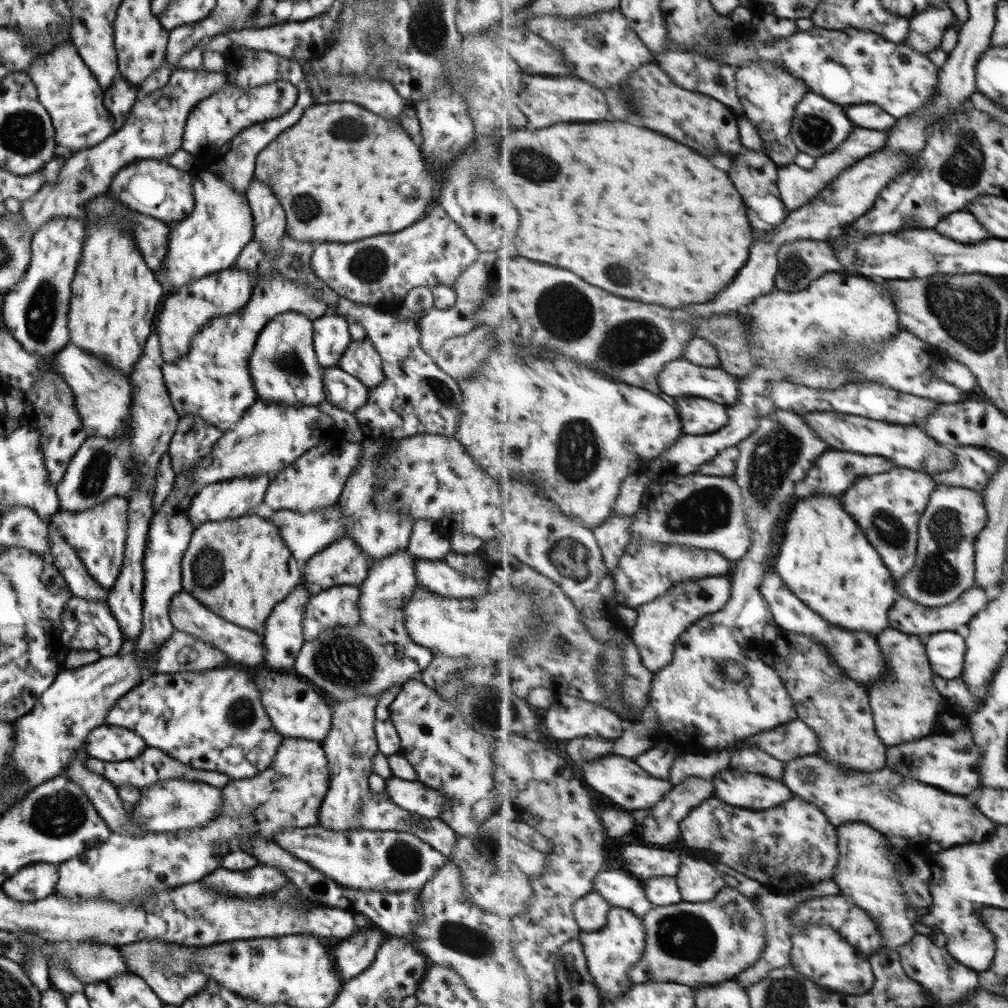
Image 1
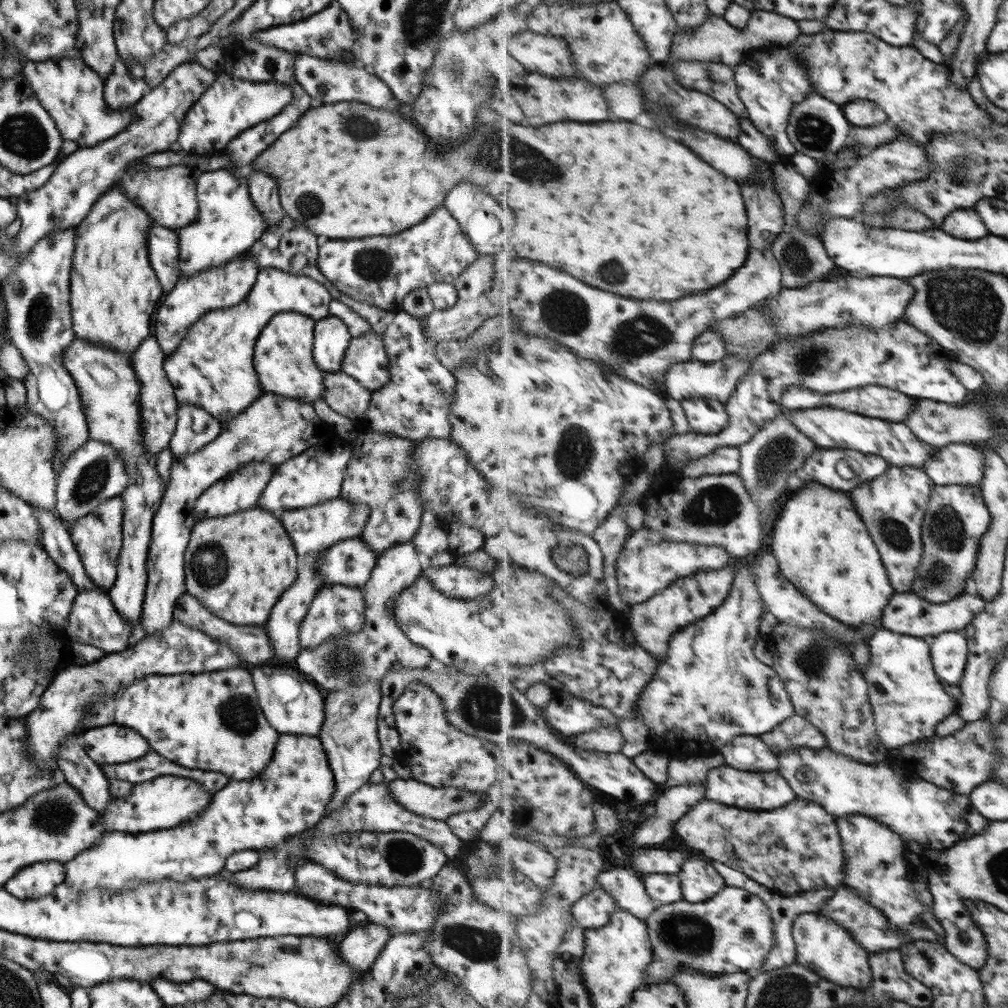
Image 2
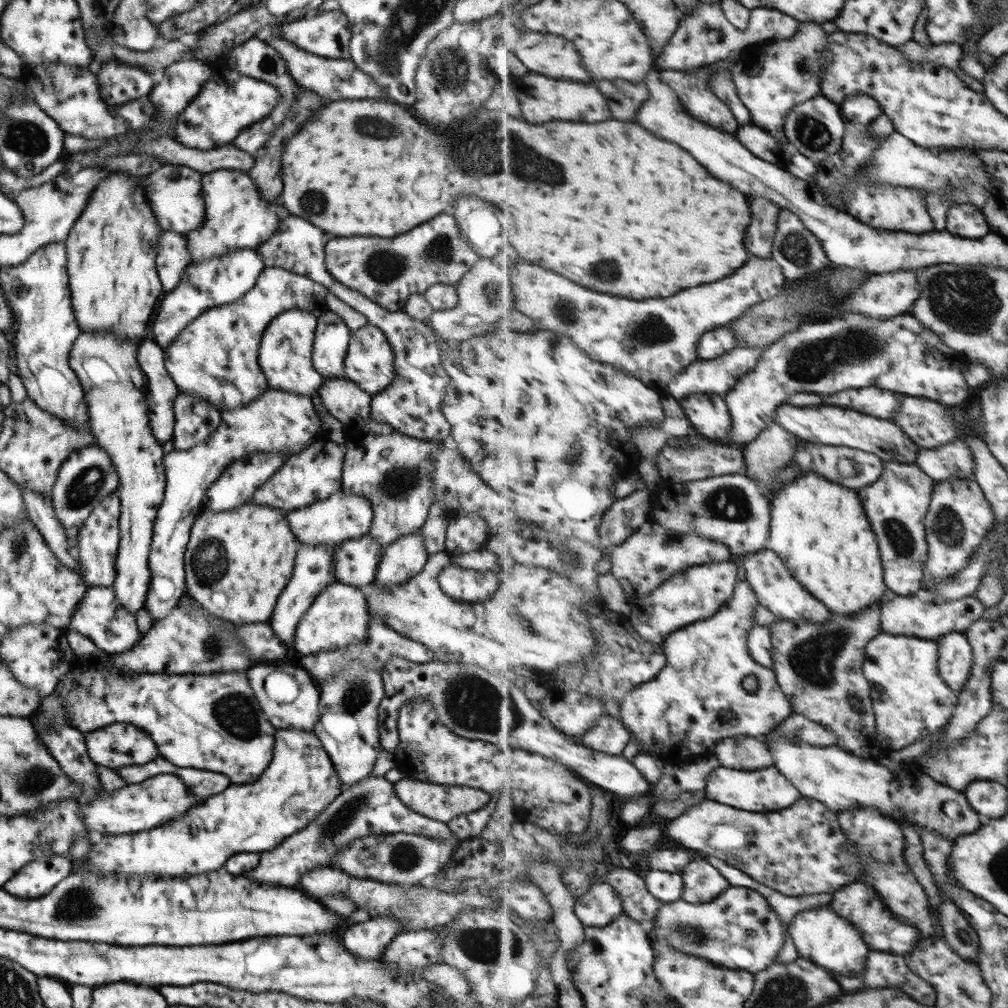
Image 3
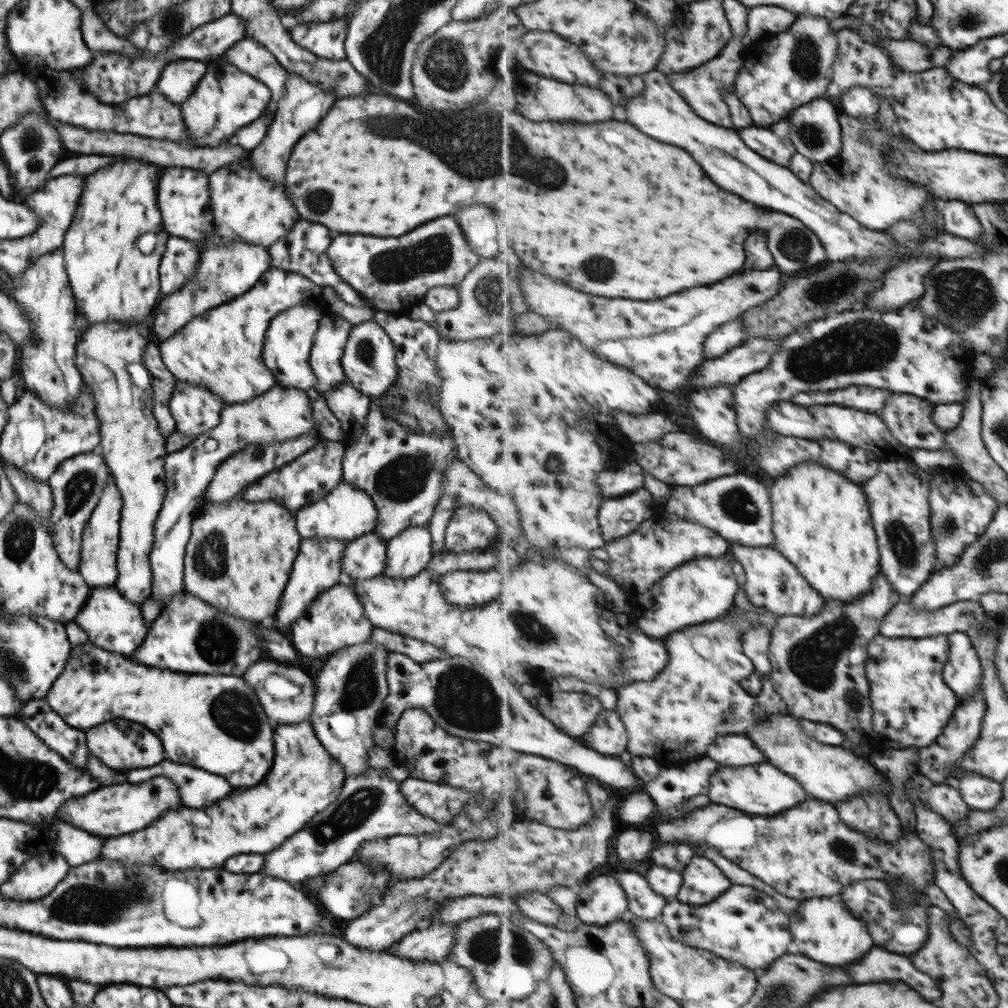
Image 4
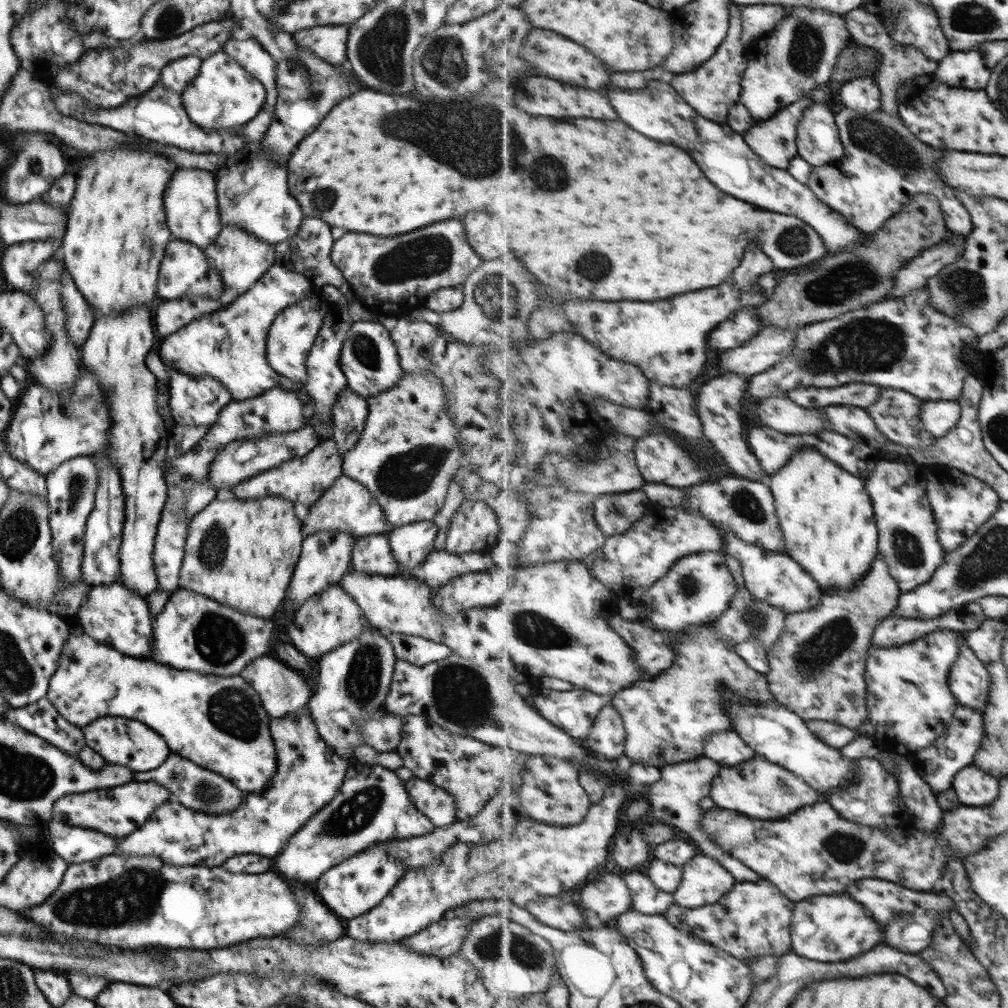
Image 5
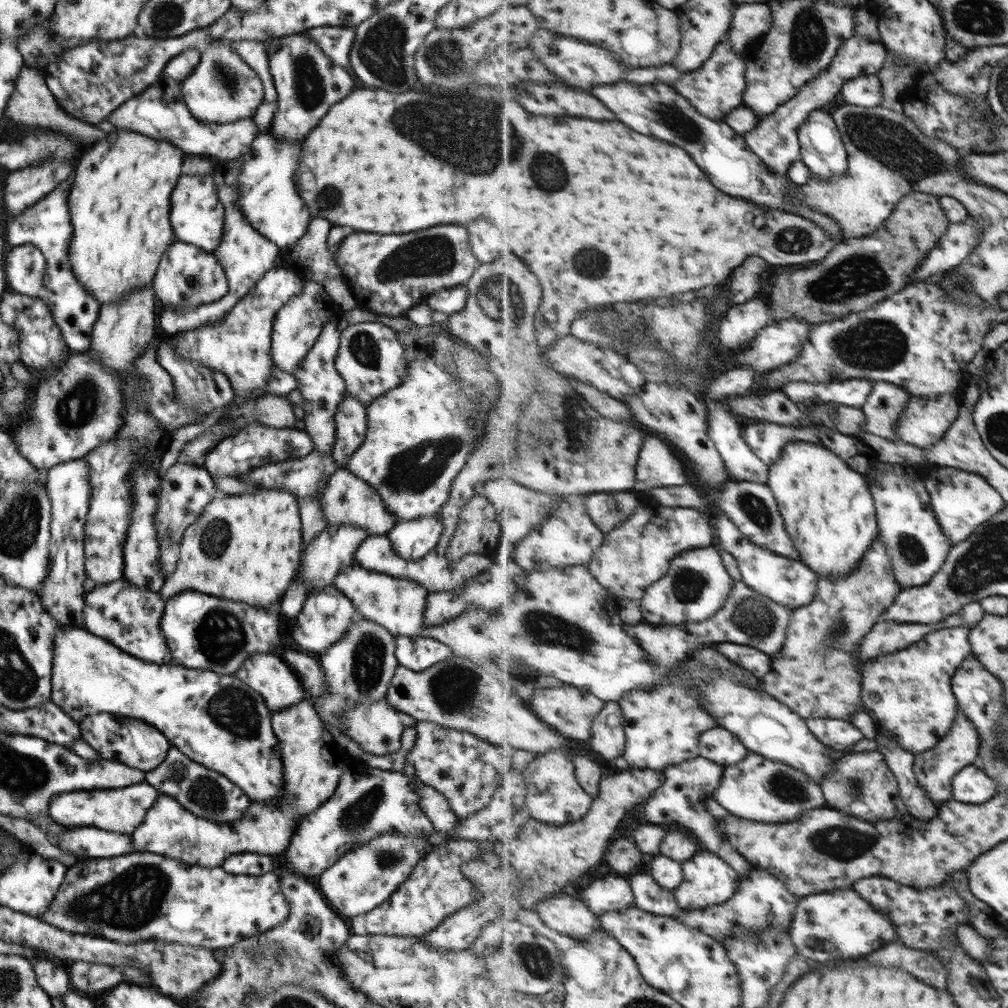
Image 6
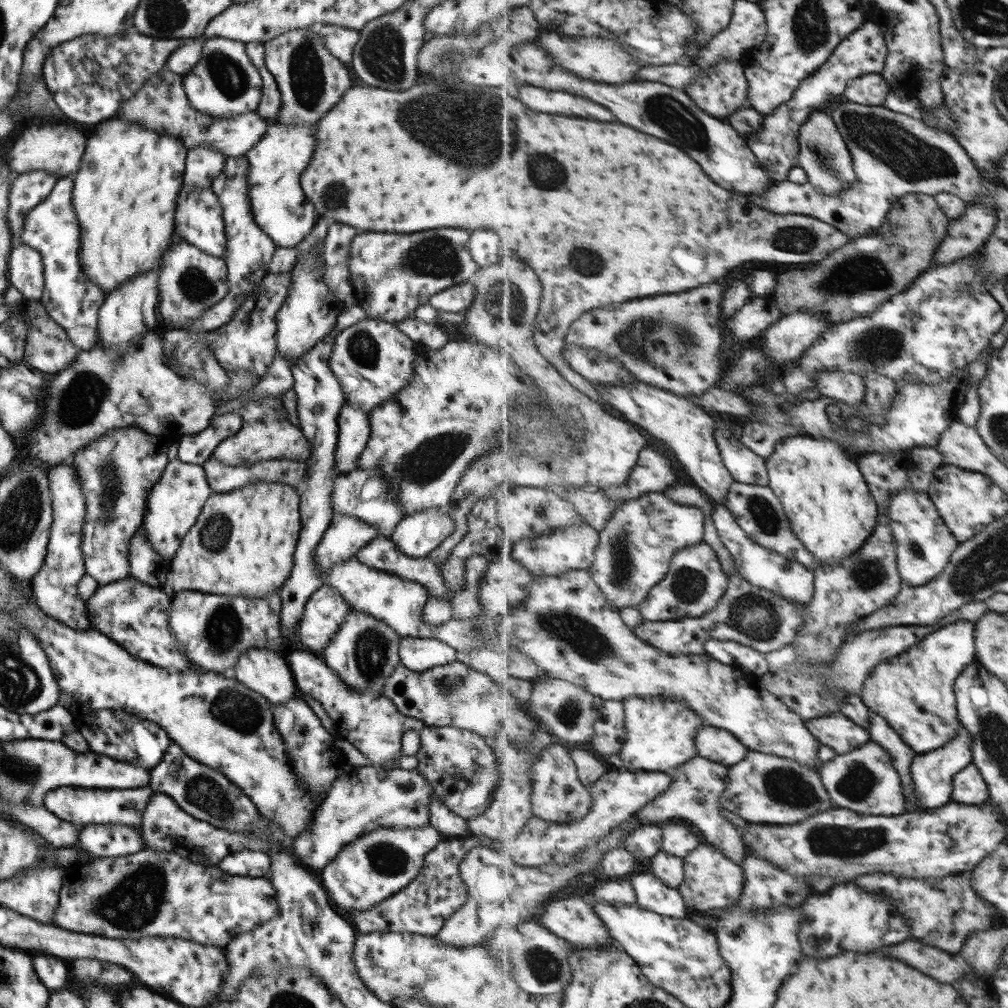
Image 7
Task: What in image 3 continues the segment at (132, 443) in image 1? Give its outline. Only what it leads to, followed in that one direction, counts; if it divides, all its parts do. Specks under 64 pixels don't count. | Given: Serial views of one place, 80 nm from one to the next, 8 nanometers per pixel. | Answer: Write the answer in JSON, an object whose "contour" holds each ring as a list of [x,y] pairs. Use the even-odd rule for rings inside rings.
{"contour":[[[144,339],[136,346],[138,368],[146,380],[146,406],[148,407],[149,427],[161,446],[172,439],[174,426],[173,399],[178,389],[163,362],[163,349],[153,340]],[[96,444],[69,454],[67,459],[59,465],[58,474],[49,495],[52,498],[55,518],[62,524],[69,554],[76,561],[78,560],[76,534],[79,526],[97,503],[108,494],[116,493],[116,490],[117,474],[115,474],[114,466],[105,452]]]}

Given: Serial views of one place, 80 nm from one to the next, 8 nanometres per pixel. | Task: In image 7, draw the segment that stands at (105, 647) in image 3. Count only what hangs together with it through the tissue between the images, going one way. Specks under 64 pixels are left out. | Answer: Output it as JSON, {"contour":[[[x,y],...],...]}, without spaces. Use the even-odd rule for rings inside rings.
{"contour":[[[127,576],[125,578],[122,578],[120,581],[115,581],[106,585],[98,586],[92,592],[92,595],[86,600],[86,617],[88,618],[88,626],[93,631],[97,631],[101,634],[104,634],[105,636],[107,636],[107,638],[110,638],[115,644],[118,644],[119,646],[123,647],[131,656],[134,656],[139,660],[148,662],[153,666],[164,668],[166,671],[169,671],[170,673],[184,670],[192,670],[197,671],[199,673],[203,670],[200,670],[198,666],[194,666],[193,664],[188,662],[188,660],[186,660],[183,654],[180,653],[180,651],[178,650],[178,644],[176,644],[175,637],[171,634],[170,628],[168,628],[166,610],[169,608],[170,599],[171,598],[167,596],[161,590],[161,588],[153,588],[151,586],[147,586],[146,584],[143,584],[142,582],[135,580],[130,576]]]}

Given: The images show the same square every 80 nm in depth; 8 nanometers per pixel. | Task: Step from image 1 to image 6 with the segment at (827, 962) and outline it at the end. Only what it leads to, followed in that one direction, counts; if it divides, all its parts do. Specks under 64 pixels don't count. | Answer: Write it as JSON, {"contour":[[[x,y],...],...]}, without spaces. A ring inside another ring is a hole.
{"contour":[[[838,889],[830,893],[813,894],[801,899],[794,920],[791,937],[798,948],[798,955],[811,960],[829,960],[829,958],[855,958],[871,954],[883,945],[897,942],[897,927],[891,924],[886,914],[877,912],[875,906],[865,901],[857,891]],[[813,940],[833,942],[837,946],[835,954],[813,954]]]}

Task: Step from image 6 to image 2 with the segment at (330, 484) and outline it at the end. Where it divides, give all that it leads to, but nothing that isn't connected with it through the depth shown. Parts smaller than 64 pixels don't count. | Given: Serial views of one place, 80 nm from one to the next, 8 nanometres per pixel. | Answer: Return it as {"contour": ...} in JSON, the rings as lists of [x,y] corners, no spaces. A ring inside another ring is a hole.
{"contour":[[[339,496],[321,504],[305,509],[286,510],[277,513],[283,524],[295,555],[305,557],[311,553],[319,553],[329,549],[333,544],[346,538],[358,537],[368,515],[368,506],[365,504],[349,504]]]}

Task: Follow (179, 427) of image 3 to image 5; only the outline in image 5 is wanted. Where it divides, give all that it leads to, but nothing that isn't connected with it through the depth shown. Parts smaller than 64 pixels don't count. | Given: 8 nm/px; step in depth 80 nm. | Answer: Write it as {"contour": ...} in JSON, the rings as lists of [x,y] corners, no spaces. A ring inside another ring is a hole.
{"contour":[[[164,364],[166,373],[169,374],[168,380],[168,407],[171,413],[171,419],[176,425],[189,425],[189,426],[211,426],[217,421],[219,410],[223,408],[229,401],[232,400],[227,389],[220,384],[220,382],[211,378],[210,376],[192,376],[192,374],[185,374],[183,370],[177,370],[168,364]]]}

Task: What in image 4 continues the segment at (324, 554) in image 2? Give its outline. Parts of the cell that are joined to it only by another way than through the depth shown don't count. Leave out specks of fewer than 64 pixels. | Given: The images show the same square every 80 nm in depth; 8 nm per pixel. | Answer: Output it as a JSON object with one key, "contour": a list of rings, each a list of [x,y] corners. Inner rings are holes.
{"contour":[[[374,532],[367,533],[345,544],[341,560],[343,580],[367,580],[384,570],[386,541]]]}

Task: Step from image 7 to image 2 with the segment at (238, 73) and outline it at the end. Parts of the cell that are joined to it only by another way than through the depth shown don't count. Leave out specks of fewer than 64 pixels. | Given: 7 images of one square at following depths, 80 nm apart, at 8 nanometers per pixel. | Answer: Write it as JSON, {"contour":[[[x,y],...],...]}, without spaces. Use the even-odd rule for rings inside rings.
{"contour":[[[215,73],[215,81],[186,110],[176,138],[180,151],[209,155],[221,152],[233,137],[250,126],[269,120],[292,101],[291,89],[280,82],[247,82],[227,73]]]}

